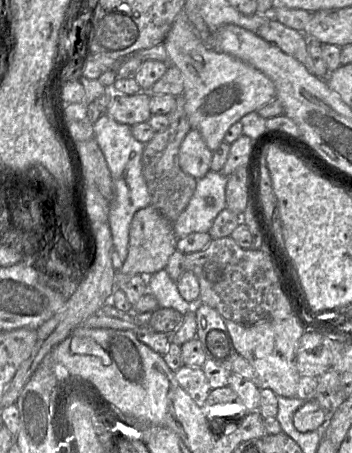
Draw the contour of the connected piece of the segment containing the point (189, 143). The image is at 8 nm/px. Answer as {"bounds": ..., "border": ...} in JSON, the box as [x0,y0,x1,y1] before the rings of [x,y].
{"bounds":[179,129,212,179],"border":[[[191,129],[180,145],[179,165],[186,174],[200,179],[210,170],[212,153],[201,133]]]}

